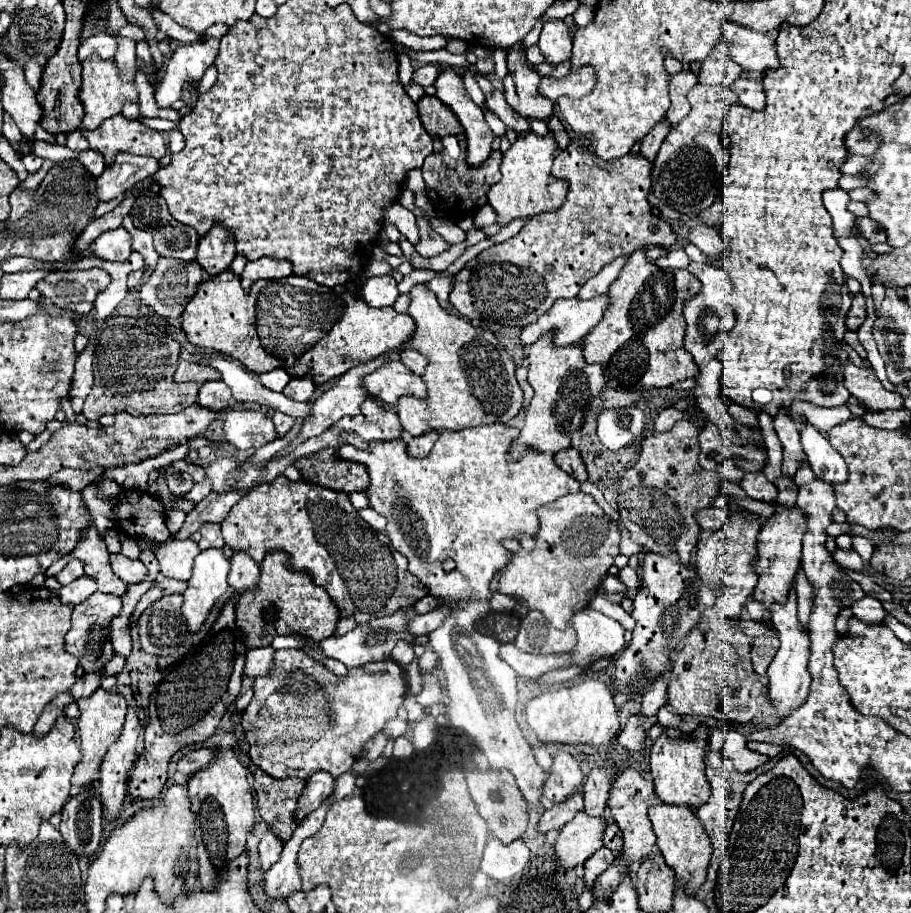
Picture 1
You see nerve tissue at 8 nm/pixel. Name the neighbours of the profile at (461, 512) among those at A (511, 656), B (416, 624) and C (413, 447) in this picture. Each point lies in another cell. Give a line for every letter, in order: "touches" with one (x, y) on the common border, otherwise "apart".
A: touches (506, 662)
B: touches (443, 618)
C: touches (420, 457)

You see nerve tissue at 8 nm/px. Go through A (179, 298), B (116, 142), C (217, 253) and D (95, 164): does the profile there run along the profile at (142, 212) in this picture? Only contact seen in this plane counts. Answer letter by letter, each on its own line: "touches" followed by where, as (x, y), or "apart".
A: touches (176, 259)
B: apart
C: touches (196, 249)
D: apart

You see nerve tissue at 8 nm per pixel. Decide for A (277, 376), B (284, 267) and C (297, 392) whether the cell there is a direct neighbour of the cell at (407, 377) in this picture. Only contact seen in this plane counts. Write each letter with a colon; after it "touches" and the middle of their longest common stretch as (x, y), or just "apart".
A: apart
B: apart
C: apart

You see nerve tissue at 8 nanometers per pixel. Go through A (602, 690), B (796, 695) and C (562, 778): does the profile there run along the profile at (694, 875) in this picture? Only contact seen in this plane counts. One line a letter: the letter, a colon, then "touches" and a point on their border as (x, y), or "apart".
A: apart
B: apart
C: apart

